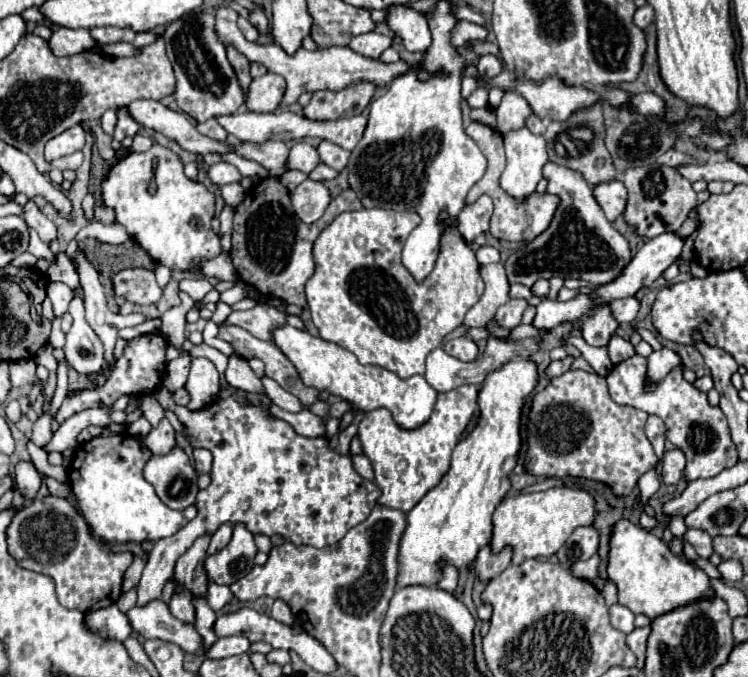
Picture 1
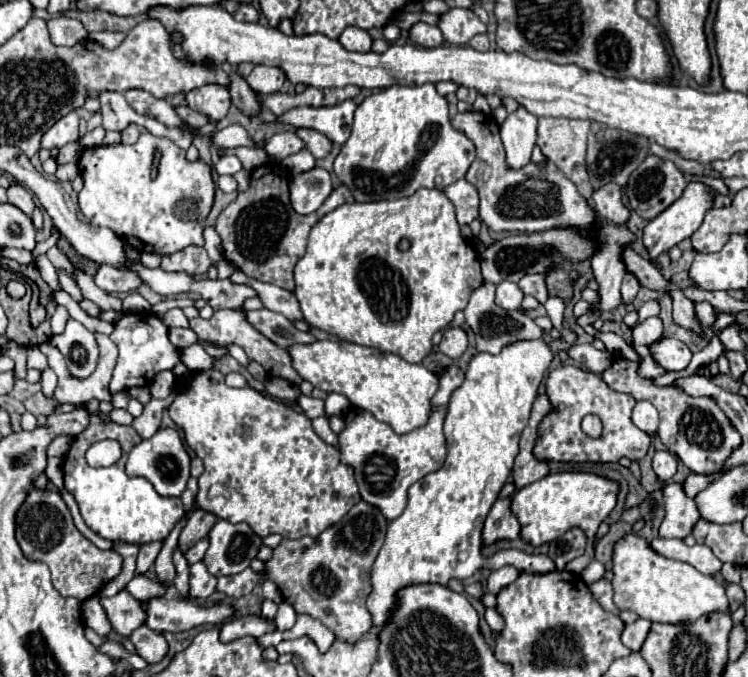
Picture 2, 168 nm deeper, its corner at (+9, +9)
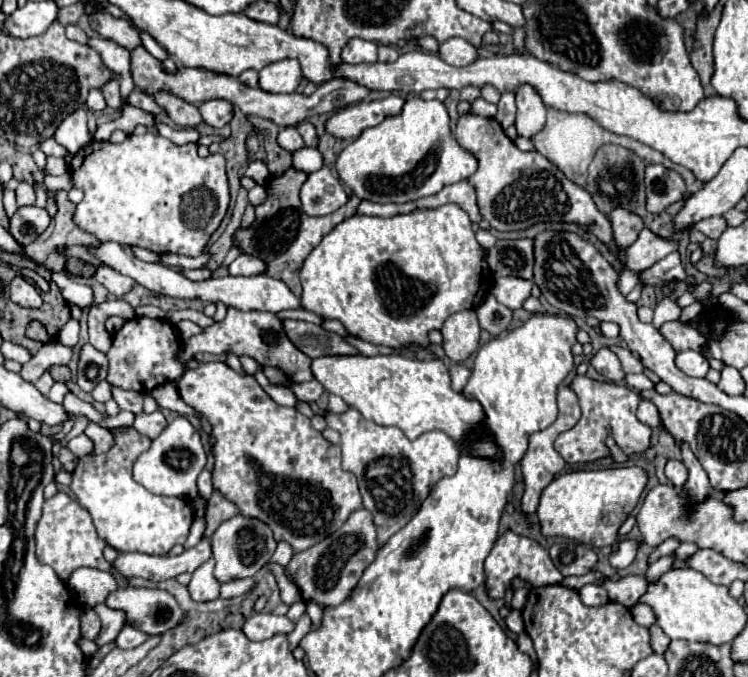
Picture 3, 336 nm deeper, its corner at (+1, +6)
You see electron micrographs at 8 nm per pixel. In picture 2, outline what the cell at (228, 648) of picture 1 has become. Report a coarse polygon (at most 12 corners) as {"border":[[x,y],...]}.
{"border":[[241,616],[221,626],[219,640],[261,636],[275,630],[271,620]]}

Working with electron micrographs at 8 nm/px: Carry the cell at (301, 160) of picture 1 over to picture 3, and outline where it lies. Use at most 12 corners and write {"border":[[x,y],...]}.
{"border":[[295,127],[279,131],[277,143],[291,153],[305,145]]}

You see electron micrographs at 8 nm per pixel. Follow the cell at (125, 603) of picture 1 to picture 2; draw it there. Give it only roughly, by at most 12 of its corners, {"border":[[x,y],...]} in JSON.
{"border":[[163,542],[141,546],[135,574],[145,574],[155,562]]}

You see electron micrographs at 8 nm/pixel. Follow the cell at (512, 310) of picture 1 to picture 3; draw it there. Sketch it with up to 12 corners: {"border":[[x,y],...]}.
{"border":[[495,279],[491,293],[505,307],[519,309],[533,281]]}

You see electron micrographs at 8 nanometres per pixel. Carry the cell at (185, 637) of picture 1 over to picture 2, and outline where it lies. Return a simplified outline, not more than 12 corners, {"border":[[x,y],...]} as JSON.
{"border":[[127,590],[101,604],[121,636],[143,626],[143,602]]}

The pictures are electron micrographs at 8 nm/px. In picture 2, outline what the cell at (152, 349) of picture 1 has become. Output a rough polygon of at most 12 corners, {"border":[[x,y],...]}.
{"border":[[153,312],[125,314],[111,394],[149,386],[179,362]]}

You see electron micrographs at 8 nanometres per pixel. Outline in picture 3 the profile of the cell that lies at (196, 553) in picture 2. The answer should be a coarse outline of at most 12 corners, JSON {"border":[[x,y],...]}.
{"border":[[203,537],[183,555],[119,553],[121,577],[165,581],[193,573],[211,557]]}

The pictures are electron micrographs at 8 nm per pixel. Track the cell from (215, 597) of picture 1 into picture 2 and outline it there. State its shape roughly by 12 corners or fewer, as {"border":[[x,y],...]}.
{"border":[[203,562],[191,564],[191,598],[209,598],[217,578]]}

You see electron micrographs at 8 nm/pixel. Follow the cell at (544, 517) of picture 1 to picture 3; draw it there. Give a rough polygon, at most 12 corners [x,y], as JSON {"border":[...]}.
{"border":[[641,467],[571,471],[541,493],[543,535],[591,547],[647,487]]}

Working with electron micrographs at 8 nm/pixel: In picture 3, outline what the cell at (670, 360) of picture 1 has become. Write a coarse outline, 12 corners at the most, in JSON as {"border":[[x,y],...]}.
{"border":[[683,351],[677,367],[691,377],[705,377],[709,361],[697,351]]}

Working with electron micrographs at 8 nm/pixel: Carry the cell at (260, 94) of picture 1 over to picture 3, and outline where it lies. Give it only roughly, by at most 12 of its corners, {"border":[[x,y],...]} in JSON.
{"border":[[297,59],[259,71],[267,93],[293,93],[303,79]]}

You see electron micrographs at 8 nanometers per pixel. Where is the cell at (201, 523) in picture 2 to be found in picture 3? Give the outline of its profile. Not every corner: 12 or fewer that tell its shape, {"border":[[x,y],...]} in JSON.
{"border":[[215,489],[207,503],[205,537],[239,513]]}

